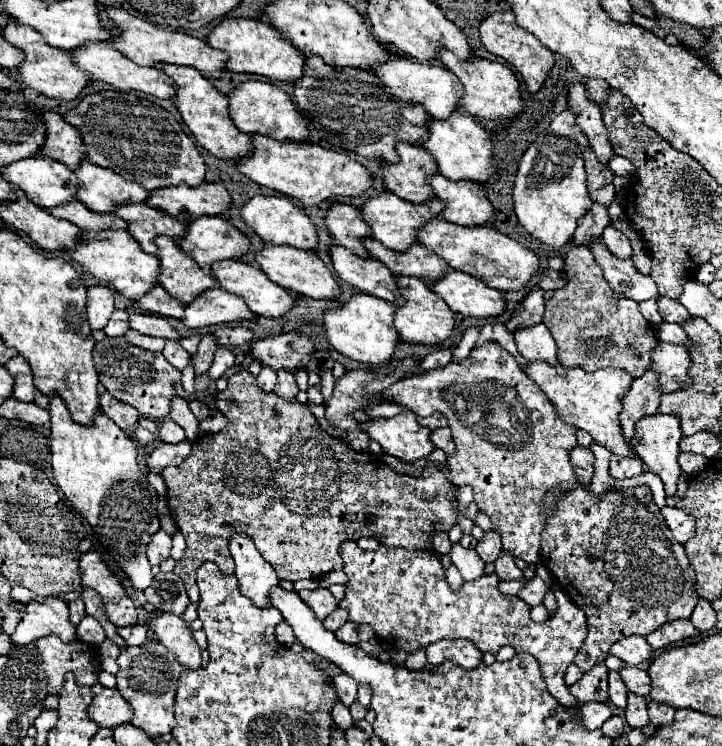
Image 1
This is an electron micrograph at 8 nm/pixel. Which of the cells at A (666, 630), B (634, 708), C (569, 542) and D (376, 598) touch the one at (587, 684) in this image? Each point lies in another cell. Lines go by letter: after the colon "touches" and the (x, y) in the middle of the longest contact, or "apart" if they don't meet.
A: apart
B: apart
C: touches (594, 666)
D: touches (585, 701)

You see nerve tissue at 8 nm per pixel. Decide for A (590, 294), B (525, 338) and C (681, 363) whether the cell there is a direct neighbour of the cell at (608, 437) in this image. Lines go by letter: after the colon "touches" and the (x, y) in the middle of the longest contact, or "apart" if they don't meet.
A: touches (597, 369)
B: touches (543, 360)
C: apart

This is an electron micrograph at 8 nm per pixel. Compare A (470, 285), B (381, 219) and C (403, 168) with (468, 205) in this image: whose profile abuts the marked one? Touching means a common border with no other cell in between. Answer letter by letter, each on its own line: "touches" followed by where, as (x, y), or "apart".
A: apart
B: touches (443, 204)
C: touches (429, 182)

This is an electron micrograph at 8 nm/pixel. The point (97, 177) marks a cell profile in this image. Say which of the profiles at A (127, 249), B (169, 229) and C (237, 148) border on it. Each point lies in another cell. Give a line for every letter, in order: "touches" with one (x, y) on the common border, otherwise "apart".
A: apart
B: touches (126, 203)
C: apart

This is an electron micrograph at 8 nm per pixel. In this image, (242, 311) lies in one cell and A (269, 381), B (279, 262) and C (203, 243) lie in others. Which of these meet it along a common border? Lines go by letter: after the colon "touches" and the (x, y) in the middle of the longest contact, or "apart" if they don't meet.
A: apart
B: apart
C: apart

